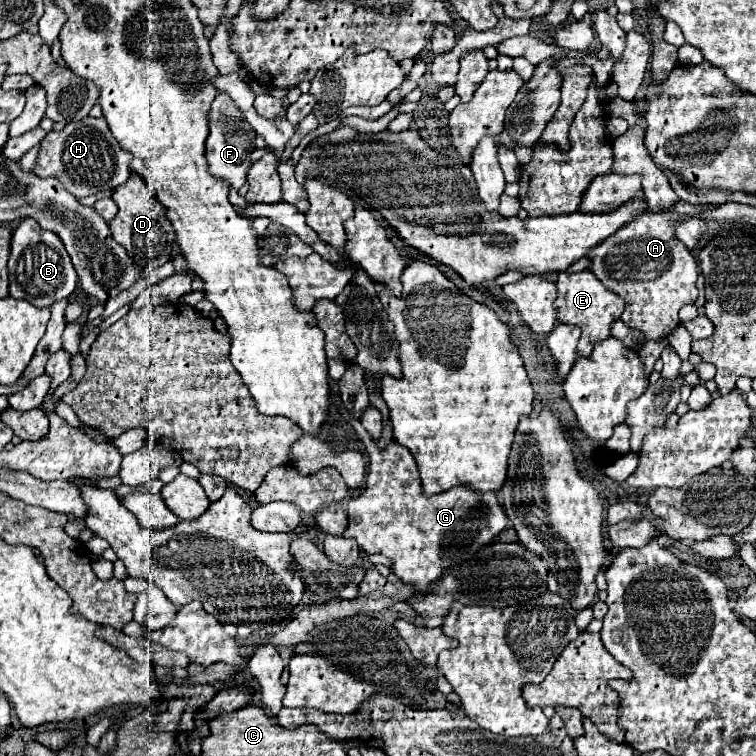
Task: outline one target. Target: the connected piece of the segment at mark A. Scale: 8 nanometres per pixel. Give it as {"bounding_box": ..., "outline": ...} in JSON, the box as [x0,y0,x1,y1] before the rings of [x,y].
{"bounding_box":[588,213,698,339],"outline":[[[646,213],[634,217],[606,241],[590,249],[588,271],[592,271],[602,285],[626,301],[622,321],[650,339],[664,339],[680,325],[678,311],[698,297],[696,277],[698,263],[694,255],[674,237],[670,225],[678,219],[676,213]]]}

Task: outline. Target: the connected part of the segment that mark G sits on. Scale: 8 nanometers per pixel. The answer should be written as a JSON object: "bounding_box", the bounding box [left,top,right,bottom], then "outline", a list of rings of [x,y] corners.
{"bounding_box":[332,396,506,593],"outline":[[[332,396],[342,416],[354,429],[370,457],[366,489],[348,501],[348,529],[344,537],[354,537],[364,553],[380,553],[392,561],[390,571],[404,583],[410,583],[416,593],[428,593],[428,587],[442,573],[460,561],[464,555],[488,545],[506,529],[506,515],[496,495],[482,493],[480,497],[466,487],[454,487],[434,497],[424,497],[420,475],[410,451],[398,443],[378,449],[360,421],[354,420],[341,398]]]}

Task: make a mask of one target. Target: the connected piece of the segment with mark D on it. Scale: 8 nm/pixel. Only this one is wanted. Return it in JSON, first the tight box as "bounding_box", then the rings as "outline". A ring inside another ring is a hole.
{"bounding_box":[110,173,176,269],"outline":[[[132,173],[132,177],[114,191],[112,199],[120,209],[114,221],[110,221],[112,235],[126,249],[134,265],[144,269],[150,265],[164,265],[166,261],[170,261],[174,255],[176,233],[170,221],[164,217],[166,209],[162,209],[160,201],[154,197],[154,191],[150,189],[150,185],[146,185],[142,177],[138,177],[138,173]]]}

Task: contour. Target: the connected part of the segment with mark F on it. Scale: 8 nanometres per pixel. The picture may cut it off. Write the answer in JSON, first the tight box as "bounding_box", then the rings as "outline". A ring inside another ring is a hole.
{"bounding_box":[206,93,256,189],"outline":[[[220,93],[210,109],[210,135],[206,139],[206,159],[210,173],[226,181],[230,187],[240,189],[246,183],[246,173],[252,165],[250,153],[254,151],[254,137],[256,131],[246,121],[246,117],[242,117],[242,111],[234,105],[234,101],[230,101],[226,93]]]}

